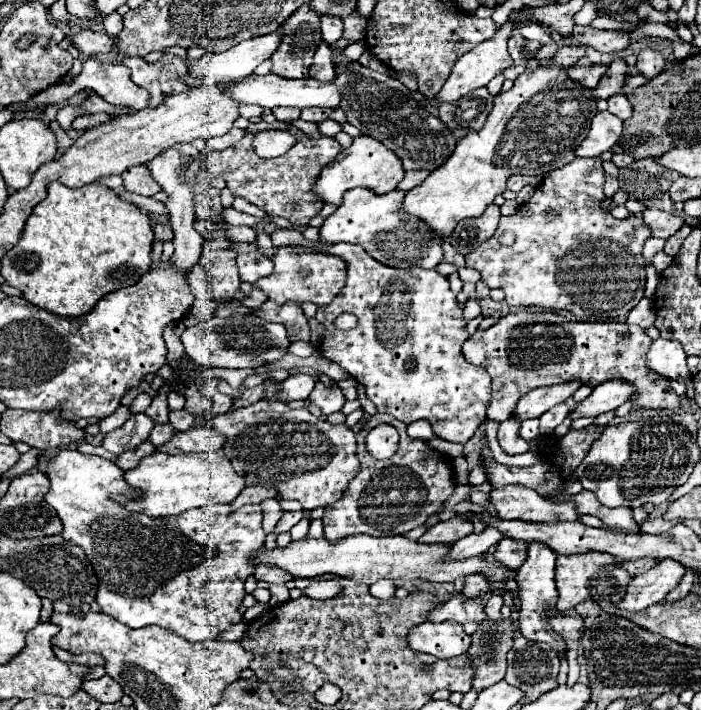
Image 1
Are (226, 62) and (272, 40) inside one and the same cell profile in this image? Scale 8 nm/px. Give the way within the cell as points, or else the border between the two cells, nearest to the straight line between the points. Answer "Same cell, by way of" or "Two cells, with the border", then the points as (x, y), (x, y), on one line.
Same cell, by way of (249, 54)

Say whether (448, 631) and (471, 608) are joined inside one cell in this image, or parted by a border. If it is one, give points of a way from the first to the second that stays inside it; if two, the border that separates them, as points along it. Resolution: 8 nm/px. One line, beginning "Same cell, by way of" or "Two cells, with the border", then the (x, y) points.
Two cells, with the border (428, 620), (433, 622), (458, 622), (460, 623), (460, 625), (463, 625), (465, 632), (471, 636)

